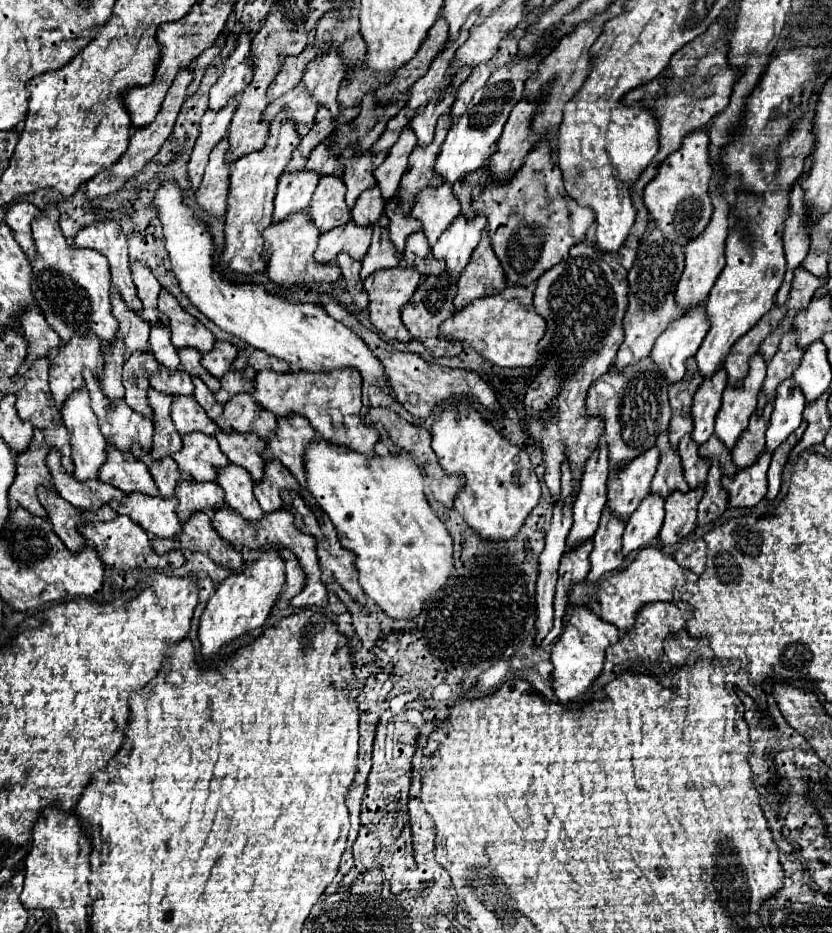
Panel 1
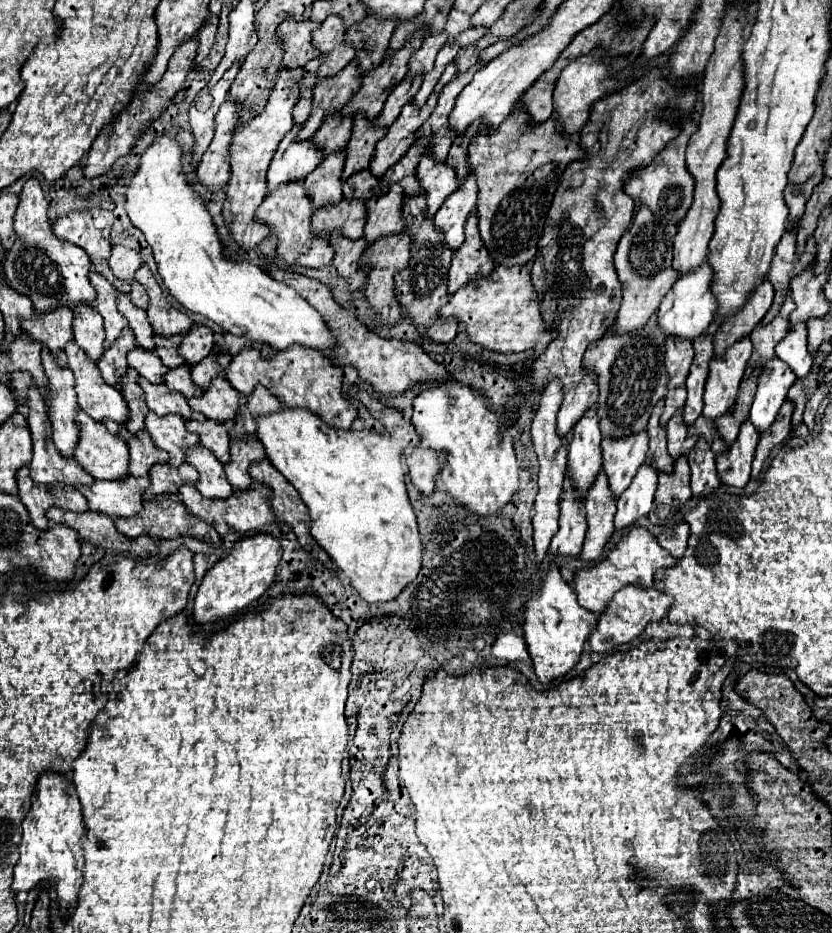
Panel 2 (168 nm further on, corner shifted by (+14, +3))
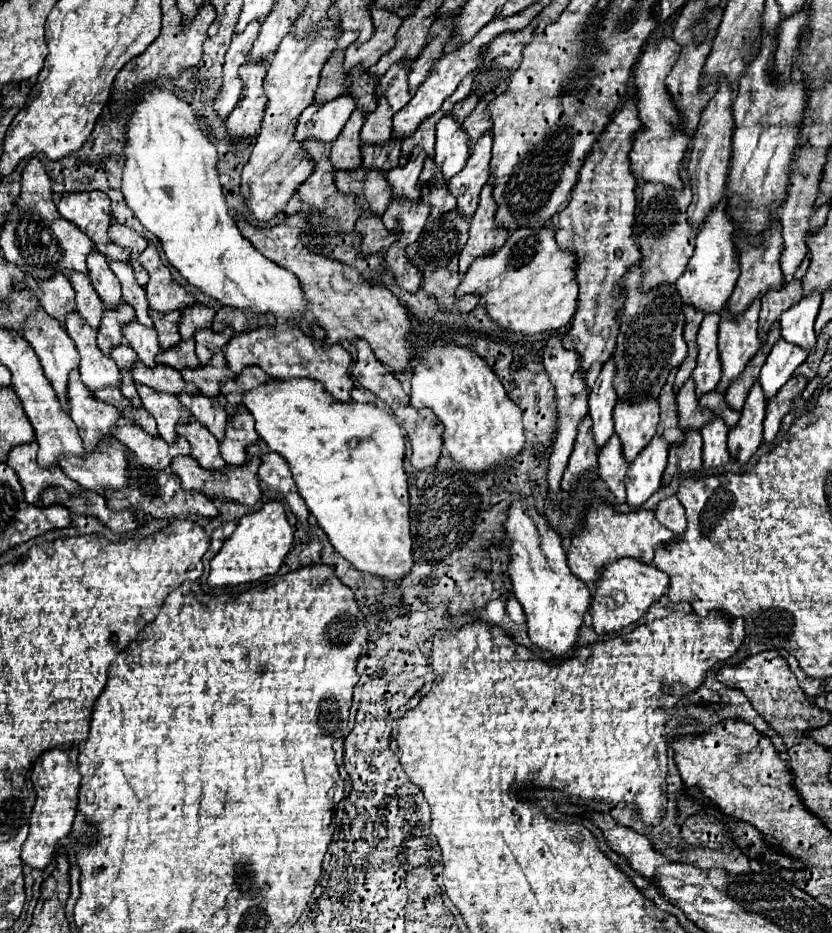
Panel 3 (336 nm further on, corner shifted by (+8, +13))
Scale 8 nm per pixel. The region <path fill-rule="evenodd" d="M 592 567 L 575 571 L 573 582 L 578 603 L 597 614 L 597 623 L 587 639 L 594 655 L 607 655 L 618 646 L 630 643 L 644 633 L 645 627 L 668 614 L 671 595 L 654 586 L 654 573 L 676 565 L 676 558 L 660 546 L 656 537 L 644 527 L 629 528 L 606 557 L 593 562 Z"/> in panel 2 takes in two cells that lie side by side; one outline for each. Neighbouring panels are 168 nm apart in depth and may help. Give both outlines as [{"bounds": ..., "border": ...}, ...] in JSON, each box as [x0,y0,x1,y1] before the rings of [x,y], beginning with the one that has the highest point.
[{"bounds":[571,525,676,614],"border":[[[633,525],[606,557],[601,557],[593,563],[594,565],[588,569],[575,571],[571,586],[581,607],[585,607],[594,614],[600,614],[614,594],[622,590],[622,587],[634,585],[641,589],[652,588],[655,571],[673,567],[676,565],[676,558],[660,546],[656,537],[648,529]]]},{"bounds":[587,585,672,655],"border":[[[634,585],[622,587],[622,590],[618,590],[607,603],[604,611],[597,614],[596,626],[587,639],[592,652],[594,655],[607,655],[618,646],[630,643],[644,633],[649,623],[662,620],[668,614],[672,601],[671,595],[658,591],[655,586],[649,589],[641,589]]]}]

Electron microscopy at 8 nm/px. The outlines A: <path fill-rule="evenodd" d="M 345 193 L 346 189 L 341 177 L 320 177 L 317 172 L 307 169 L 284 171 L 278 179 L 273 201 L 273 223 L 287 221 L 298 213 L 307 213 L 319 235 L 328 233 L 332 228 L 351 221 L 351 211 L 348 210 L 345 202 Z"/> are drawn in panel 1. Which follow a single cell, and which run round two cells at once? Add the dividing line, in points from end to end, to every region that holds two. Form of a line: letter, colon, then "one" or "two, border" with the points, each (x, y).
A: two, border (321, 177), (317, 181), (315, 190), (311, 195), (307, 212)

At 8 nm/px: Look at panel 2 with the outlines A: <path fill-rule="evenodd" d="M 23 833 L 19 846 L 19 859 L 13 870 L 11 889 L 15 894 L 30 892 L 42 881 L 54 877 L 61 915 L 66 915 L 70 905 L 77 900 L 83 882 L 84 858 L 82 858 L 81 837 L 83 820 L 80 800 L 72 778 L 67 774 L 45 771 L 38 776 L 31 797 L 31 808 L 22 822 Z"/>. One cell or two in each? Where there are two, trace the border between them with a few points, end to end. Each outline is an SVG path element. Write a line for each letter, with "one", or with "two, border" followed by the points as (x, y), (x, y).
A: one

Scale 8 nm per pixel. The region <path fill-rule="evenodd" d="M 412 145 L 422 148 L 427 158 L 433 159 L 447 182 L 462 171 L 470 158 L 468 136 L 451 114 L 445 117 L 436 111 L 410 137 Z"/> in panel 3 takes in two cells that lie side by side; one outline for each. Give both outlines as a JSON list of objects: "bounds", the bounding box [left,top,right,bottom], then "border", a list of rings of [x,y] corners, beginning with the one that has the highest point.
[{"bounds":[410,111,442,159],"border":[[[436,111],[434,115],[430,115],[428,120],[419,125],[419,129],[410,137],[412,145],[422,148],[425,151],[427,158],[433,159],[435,155],[435,131],[436,124],[442,119],[440,111]]]},{"bounds":[433,114,470,182],"border":[[[446,114],[436,124],[435,155],[433,158],[437,169],[447,182],[462,171],[470,158],[468,136],[464,128],[451,114]]]}]

